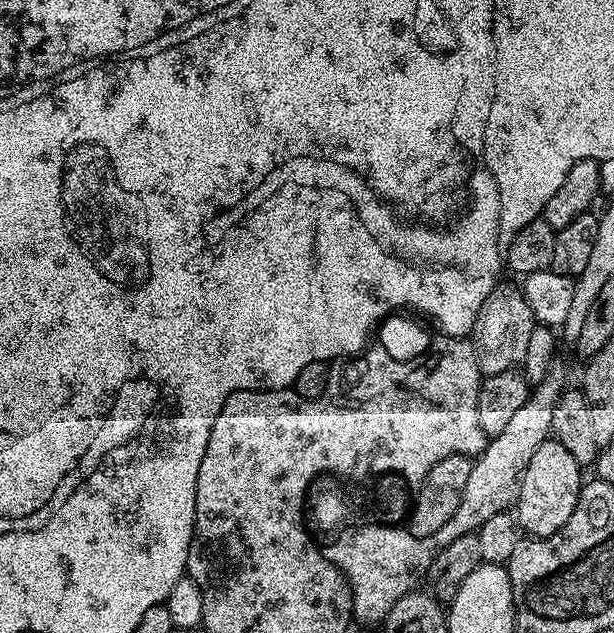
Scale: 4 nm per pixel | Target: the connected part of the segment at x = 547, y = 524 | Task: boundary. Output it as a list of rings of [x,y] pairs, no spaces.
[[[551,437],[544,441],[534,452],[530,464],[526,468],[526,476],[522,476],[520,496],[514,507],[518,526],[525,535],[537,538],[549,538],[554,532],[570,520],[570,512],[574,512],[574,504],[578,504],[582,485],[582,467],[574,456],[570,456],[567,448]]]

